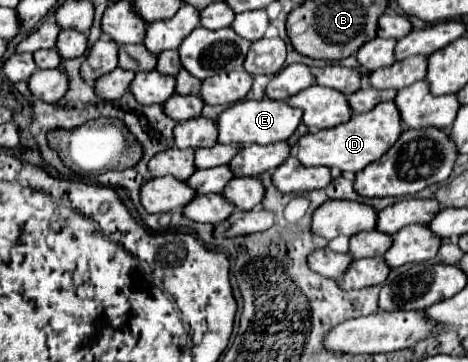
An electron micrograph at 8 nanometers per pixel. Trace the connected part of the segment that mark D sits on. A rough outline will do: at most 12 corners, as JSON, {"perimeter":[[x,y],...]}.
{"perimeter":[[380,102],[350,122],[306,134],[304,166],[360,172],[402,134],[400,110]]}

